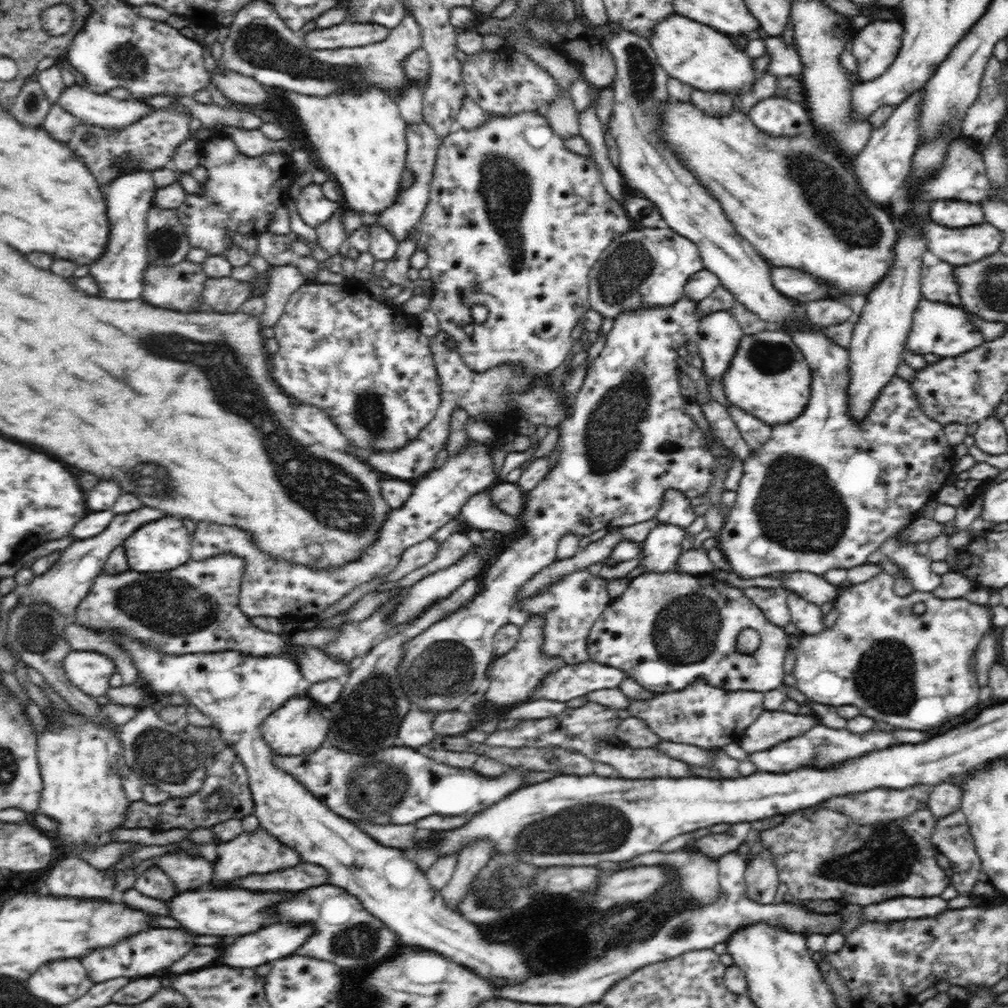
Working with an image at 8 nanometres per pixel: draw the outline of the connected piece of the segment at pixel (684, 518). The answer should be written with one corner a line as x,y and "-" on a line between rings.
670,488
670,491
665,493
656,518
660,523
672,524
685,530
691,526
697,516
694,515
694,507
691,506
690,498

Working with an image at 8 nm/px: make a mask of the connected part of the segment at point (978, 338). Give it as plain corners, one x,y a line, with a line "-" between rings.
922,300
913,312
913,323
908,333
905,347
914,354
937,354
941,357
954,357
980,346
987,340
958,305

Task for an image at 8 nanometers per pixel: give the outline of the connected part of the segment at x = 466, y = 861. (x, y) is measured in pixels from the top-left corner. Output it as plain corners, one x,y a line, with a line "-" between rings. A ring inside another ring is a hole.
488,839
470,841
459,852
451,880
440,890
448,907
458,910
455,906
465,897
467,890
472,887
473,878
480,874
480,869
485,868
493,852
492,841

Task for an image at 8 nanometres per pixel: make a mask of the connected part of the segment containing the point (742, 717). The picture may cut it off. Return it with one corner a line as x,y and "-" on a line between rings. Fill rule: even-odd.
696,679
682,690
672,692
656,693
649,699
631,699
628,705
628,712
631,717
640,718
649,729
657,734
662,741
672,741
682,744
690,744
703,749
723,749
730,742
737,742
743,732
758,719
758,716
765,710
765,692
752,690
730,691
724,688
712,686
704,679

